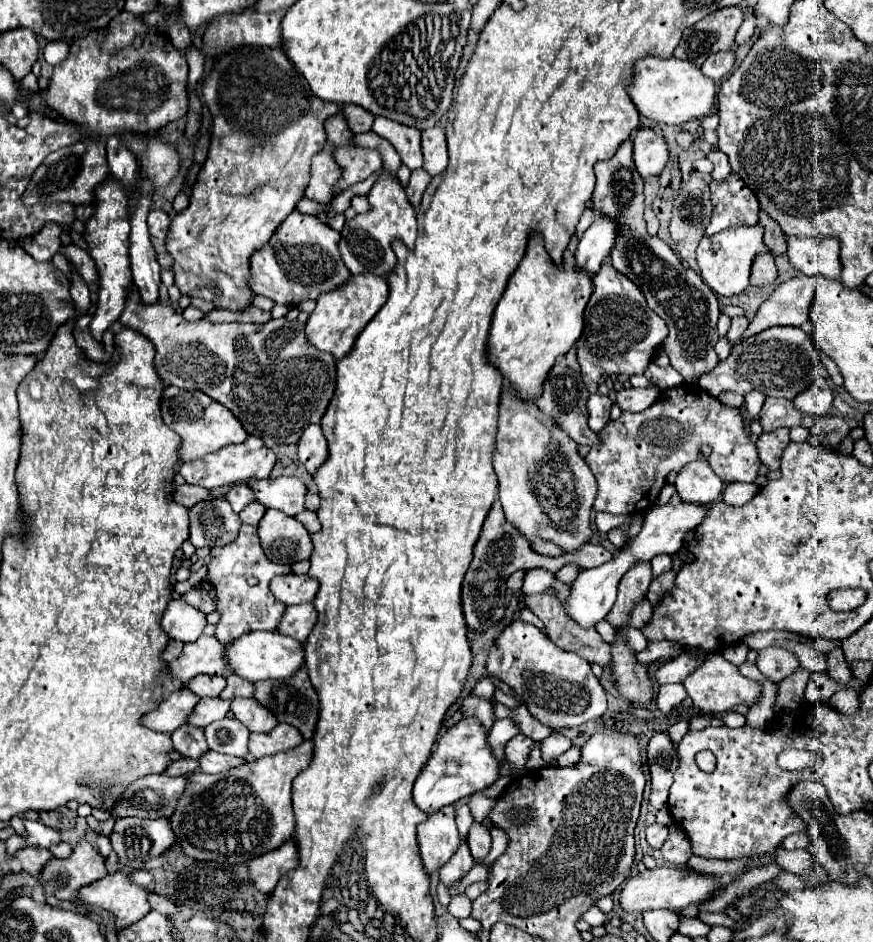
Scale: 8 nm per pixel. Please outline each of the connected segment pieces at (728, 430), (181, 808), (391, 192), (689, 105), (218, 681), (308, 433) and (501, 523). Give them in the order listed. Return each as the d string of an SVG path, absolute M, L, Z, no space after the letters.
M688 383L662 391L658 401L646 411L624 411L620 419L608 421L598 439L598 447L592 447L586 455L586 463L598 483L592 507L596 513L632 515L652 509L660 489L666 485L668 473L680 471L690 461L700 459L702 445L712 449L706 461L726 485L736 481L752 483L760 469L756 445L744 433L740 411L722 405L708 391Z
M302 741L292 751L268 755L224 773L190 773L186 777L188 785L172 817L168 817L176 843L184 855L198 861L236 865L264 855L288 841L294 833L290 787L294 777L308 767L310 757L312 741Z
M380 169L380 177L374 183L374 187L366 193L366 199L370 203L370 211L346 221L338 249L344 265L354 275L368 271L386 277L386 273L396 265L396 257L392 253L390 243L394 239L402 239L412 249L416 241L416 209L410 205L398 177L386 169Z
M644 57L636 61L634 77L628 83L626 91L642 117L648 117L664 125L682 125L686 121L710 115L714 107L716 85L714 81L704 77L702 71L690 61L682 61L674 57L670 59Z
M196 675L186 683L188 689L192 689L192 693L196 693L200 699L206 697L218 697L220 691L226 687L226 679L220 675Z
M308 425L298 441L298 457L304 463L304 467L308 469L308 473L312 475L322 461L328 457L328 445L326 439L322 435L320 425Z
M494 503L480 539L474 547L474 561L464 577L462 583L462 611L464 611L464 619L470 631L486 631L488 627L500 623L504 619L504 611L506 611L506 579L518 571L518 569L534 569L534 567L542 567L548 569L552 575L556 575L566 564L575 564L582 569L590 569L598 567L612 559L612 554L603 546L586 543L575 553L567 553L556 559L548 559L546 555L540 555L536 551L532 551L532 547L528 545L528 541L524 537L520 537L520 533L506 523L504 519L504 511L500 507L500 503Z

